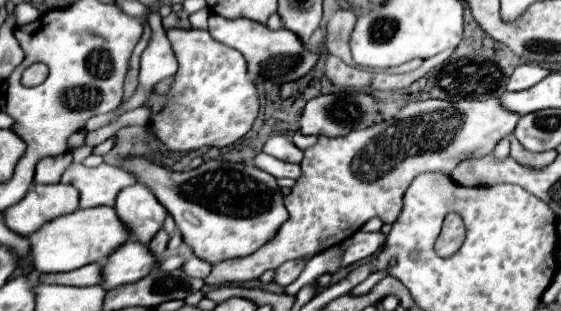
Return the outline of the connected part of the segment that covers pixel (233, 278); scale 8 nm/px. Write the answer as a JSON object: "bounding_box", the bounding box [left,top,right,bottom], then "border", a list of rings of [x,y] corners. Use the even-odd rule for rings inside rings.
{"bounding_box":[204,98,518,286],"border":[[[496,98],[490,100],[460,100],[456,104],[446,100],[424,100],[424,102],[410,102],[406,104],[390,122],[382,120],[372,124],[372,128],[350,132],[348,136],[328,138],[318,136],[316,146],[308,148],[304,152],[302,160],[302,176],[294,184],[292,192],[284,196],[284,206],[290,214],[288,222],[278,230],[278,234],[264,244],[260,250],[246,258],[234,258],[224,260],[220,264],[212,266],[212,272],[204,282],[208,286],[224,286],[224,284],[242,284],[250,280],[258,280],[266,270],[276,270],[280,264],[296,258],[310,260],[316,254],[344,242],[350,238],[356,230],[360,230],[370,218],[380,218],[386,224],[392,224],[400,210],[402,210],[402,196],[410,182],[422,174],[432,170],[444,170],[446,174],[452,172],[452,168],[472,156],[484,156],[494,150],[496,142],[504,136],[508,136],[518,122],[518,114],[512,114],[504,110]]]}

